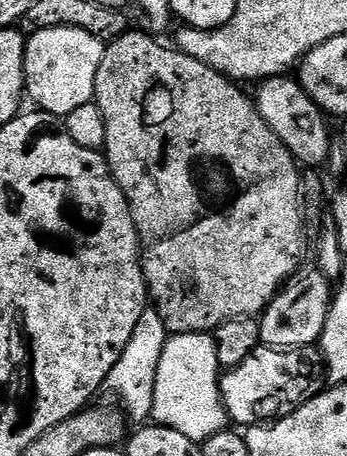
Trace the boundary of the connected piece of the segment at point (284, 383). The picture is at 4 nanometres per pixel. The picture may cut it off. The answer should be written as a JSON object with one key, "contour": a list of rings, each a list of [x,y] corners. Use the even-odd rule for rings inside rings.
{"contour":[[[259,348],[244,364],[227,369],[221,379],[229,417],[233,421],[235,418],[242,428],[269,424],[296,412],[305,402],[315,398],[327,382],[324,359],[314,348],[287,351]]]}

